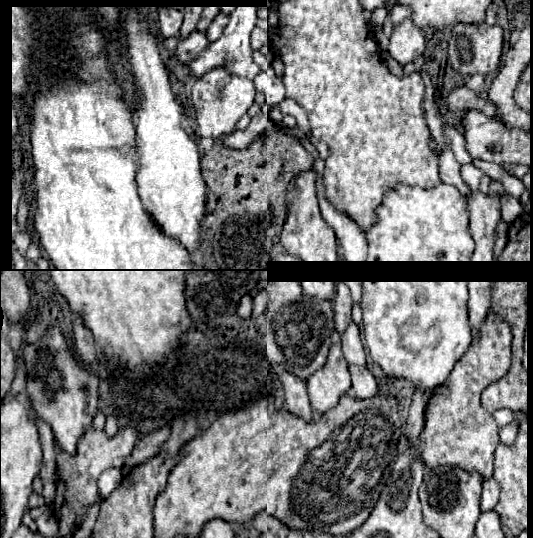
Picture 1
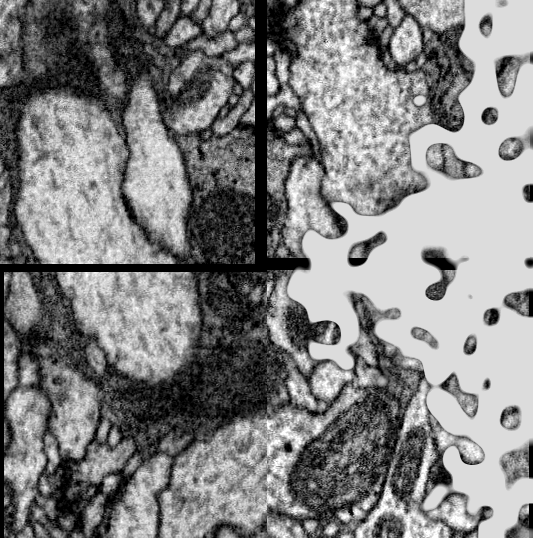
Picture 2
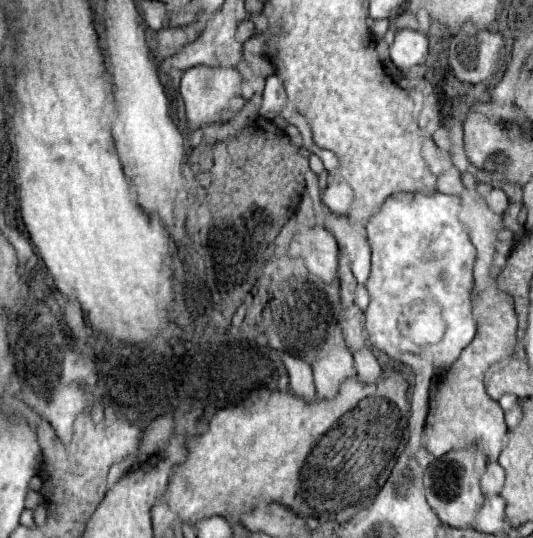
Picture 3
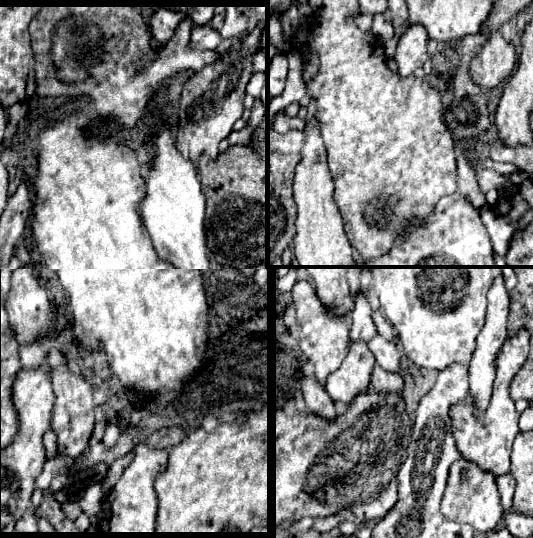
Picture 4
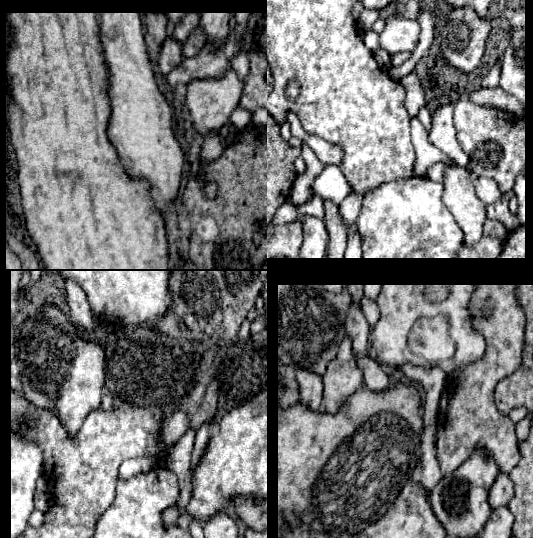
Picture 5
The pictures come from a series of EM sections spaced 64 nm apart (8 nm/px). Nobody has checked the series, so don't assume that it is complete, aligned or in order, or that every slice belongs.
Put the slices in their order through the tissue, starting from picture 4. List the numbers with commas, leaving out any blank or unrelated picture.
4, 2, 1, 3, 5

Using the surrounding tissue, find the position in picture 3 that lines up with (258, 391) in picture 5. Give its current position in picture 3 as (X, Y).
(248, 389)

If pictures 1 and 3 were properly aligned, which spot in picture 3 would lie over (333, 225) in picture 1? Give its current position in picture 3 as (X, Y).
(336, 234)

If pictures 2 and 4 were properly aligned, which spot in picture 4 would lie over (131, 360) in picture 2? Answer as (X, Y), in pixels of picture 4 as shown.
(129, 350)

